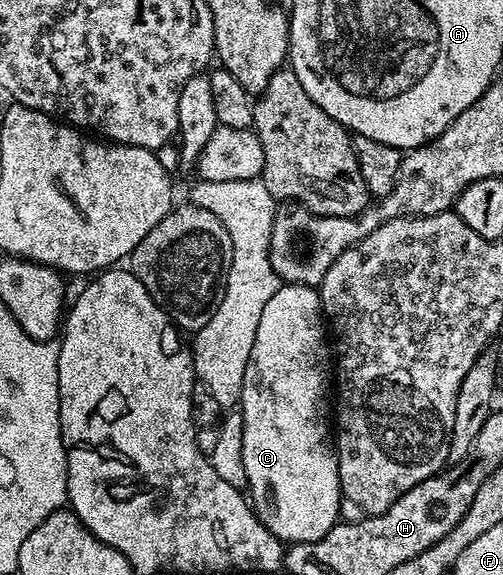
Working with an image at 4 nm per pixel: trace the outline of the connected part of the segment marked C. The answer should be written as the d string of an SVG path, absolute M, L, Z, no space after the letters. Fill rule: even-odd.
M280 283L277 294L269 298L261 313L261 322L257 322L257 338L249 354L249 366L245 366L239 404L243 413L241 458L249 500L259 521L288 545L317 542L325 538L340 519L339 457L332 441L331 444L327 441L327 435L333 432L329 412L327 416L327 375L333 372L333 356L327 353L327 336L318 287Z

